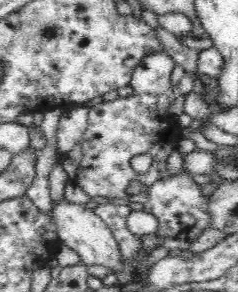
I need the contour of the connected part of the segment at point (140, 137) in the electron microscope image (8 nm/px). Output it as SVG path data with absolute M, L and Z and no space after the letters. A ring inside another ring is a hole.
M164 50L152 52L142 58L142 61L133 71L130 85L133 87L133 96L118 97L112 101L101 102L90 107L88 111L88 125L82 139L70 150L63 154L61 164L68 174L69 182L78 185L90 197L126 199L130 202L146 204L149 199L148 191L130 195L128 187L132 181L139 181L142 185L150 188L156 181L167 179L170 175L168 170L168 158L173 149L178 149L181 139L182 128L178 120L168 114L168 107L176 99L178 93L171 86L171 73L176 62ZM141 154L150 154L153 165L147 173L139 175L131 167L131 159Z

